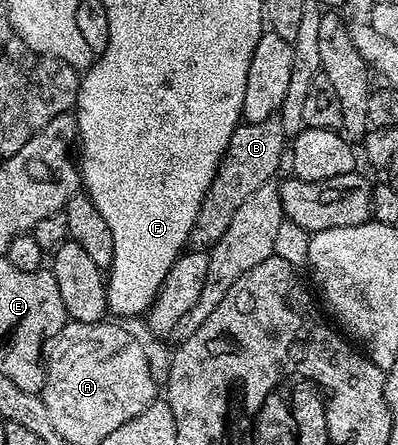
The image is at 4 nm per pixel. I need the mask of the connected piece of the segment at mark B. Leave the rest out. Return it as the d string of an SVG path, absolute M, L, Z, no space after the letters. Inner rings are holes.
M278 115L265 118L265 122L241 122L235 127L233 138L229 138L229 146L197 214L197 222L191 231L192 245L213 246L218 242L221 234L229 230L229 222L233 222L237 206L241 206L241 202L245 202L245 198L249 198L249 194L256 192L262 184L268 183L279 163L282 160L284 163L288 144L289 135L281 128Z

